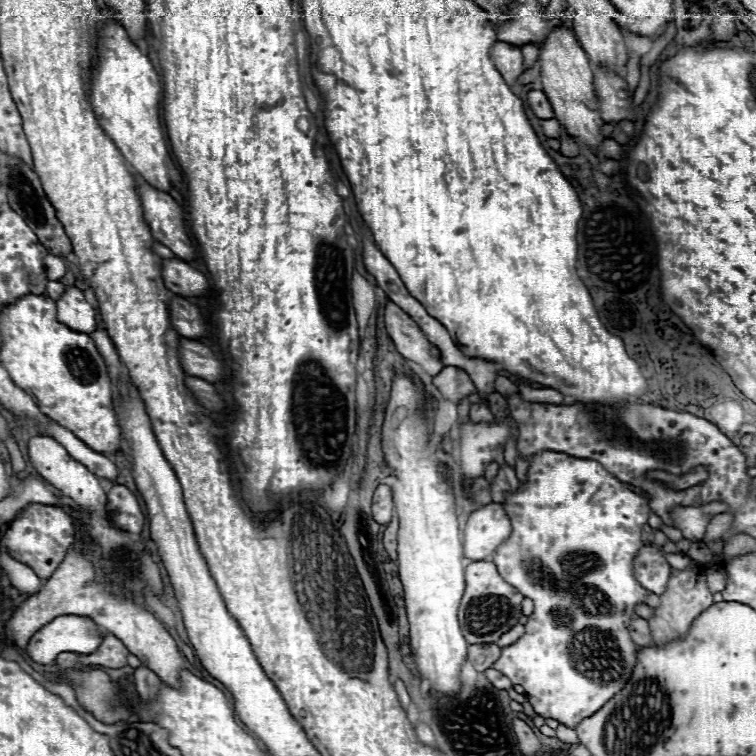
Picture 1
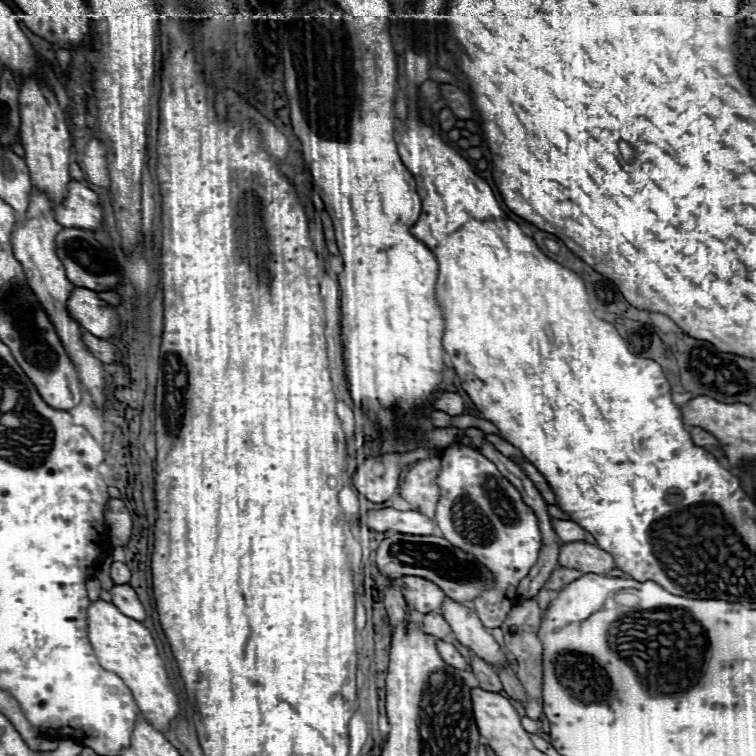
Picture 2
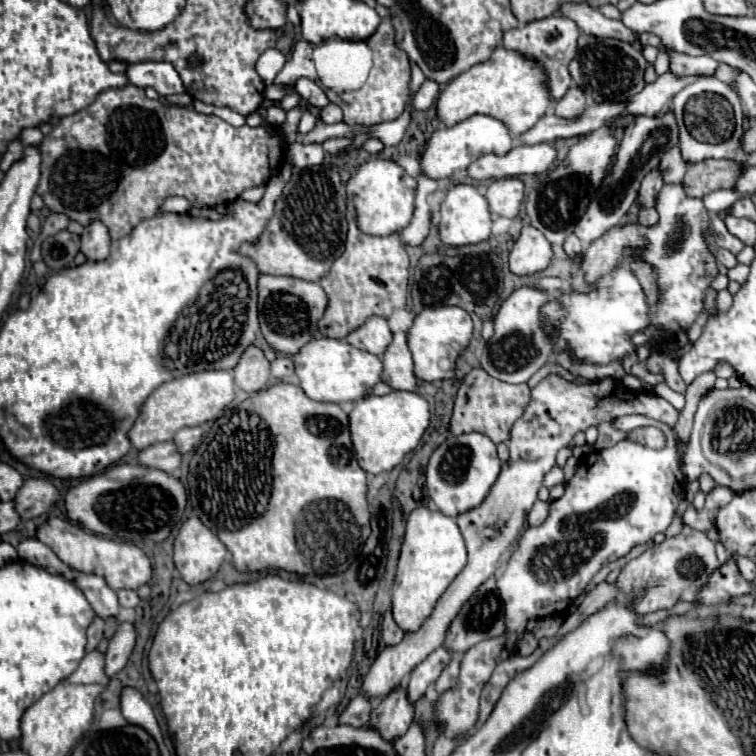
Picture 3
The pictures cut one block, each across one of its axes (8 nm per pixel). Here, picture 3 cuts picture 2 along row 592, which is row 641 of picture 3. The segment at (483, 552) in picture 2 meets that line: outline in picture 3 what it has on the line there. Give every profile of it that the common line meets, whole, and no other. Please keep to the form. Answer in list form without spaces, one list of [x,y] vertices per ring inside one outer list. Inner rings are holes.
[[[642,414],[614,418],[612,426],[626,432],[640,426],[656,426],[666,434],[666,446],[662,450],[652,450],[624,440],[604,450],[592,450],[580,460],[564,494],[550,502],[548,518],[522,534],[518,550],[512,554],[506,572],[498,578],[498,590],[506,608],[506,632],[472,646],[460,662],[458,684],[436,702],[436,716],[446,736],[458,736],[474,728],[484,684],[494,672],[502,650],[510,652],[516,640],[526,632],[530,618],[566,612],[592,576],[610,562],[610,556],[622,558],[634,546],[646,544],[670,526],[686,486],[672,428]]]

